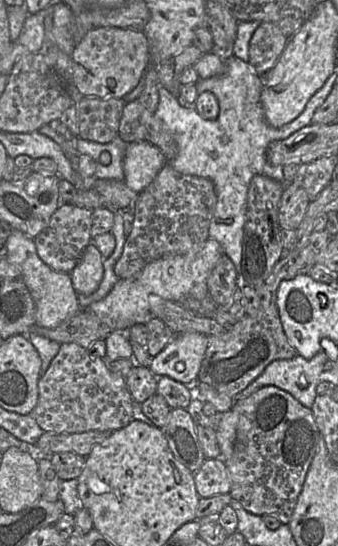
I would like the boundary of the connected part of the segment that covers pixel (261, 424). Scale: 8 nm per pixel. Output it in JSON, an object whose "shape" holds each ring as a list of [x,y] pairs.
{"shape":[[[264,386],[254,392],[252,395],[248,396],[247,398],[235,401],[235,404],[232,409],[238,414],[238,423],[233,453],[231,457],[225,461],[225,465],[227,467],[230,478],[229,494],[231,498],[238,501],[242,505],[242,507],[248,512],[259,516],[272,515],[277,517],[281,524],[288,524],[291,520],[298,496],[302,490],[309,466],[317,450],[320,432],[316,425],[313,413],[310,408],[303,406],[291,394],[275,386]]]}

